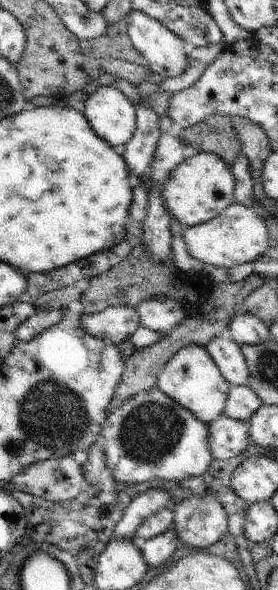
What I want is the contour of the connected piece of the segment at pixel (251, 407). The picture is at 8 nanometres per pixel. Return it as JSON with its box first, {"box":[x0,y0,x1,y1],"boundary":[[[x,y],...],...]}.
{"box":[224,385,262,421],"boundary":[[[230,385],[224,413],[234,419],[248,421],[262,405],[262,400],[247,385]]]}

